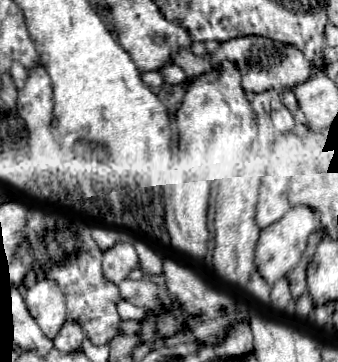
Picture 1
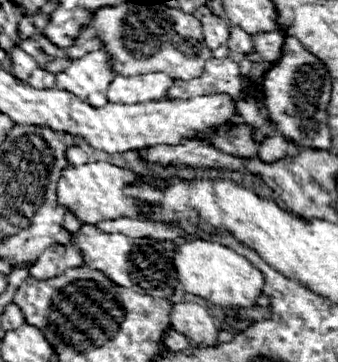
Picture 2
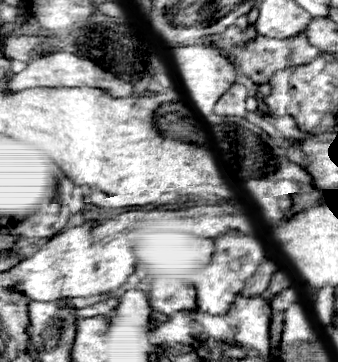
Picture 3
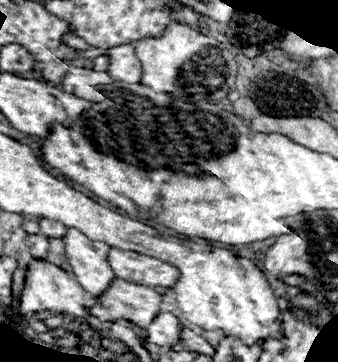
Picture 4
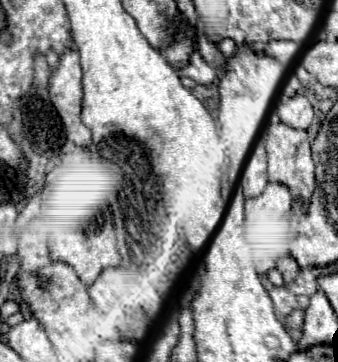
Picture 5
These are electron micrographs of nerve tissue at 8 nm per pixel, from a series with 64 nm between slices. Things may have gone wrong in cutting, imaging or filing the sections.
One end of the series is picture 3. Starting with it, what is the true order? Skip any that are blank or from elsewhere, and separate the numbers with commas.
3, 4, 5, 1, 2

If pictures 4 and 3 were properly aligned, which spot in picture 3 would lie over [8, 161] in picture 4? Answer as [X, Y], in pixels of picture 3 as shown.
[306, 232]

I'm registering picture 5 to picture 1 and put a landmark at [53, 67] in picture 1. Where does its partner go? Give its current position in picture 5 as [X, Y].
[90, 64]

